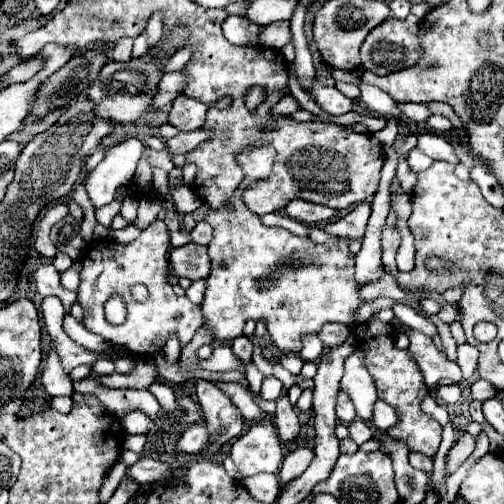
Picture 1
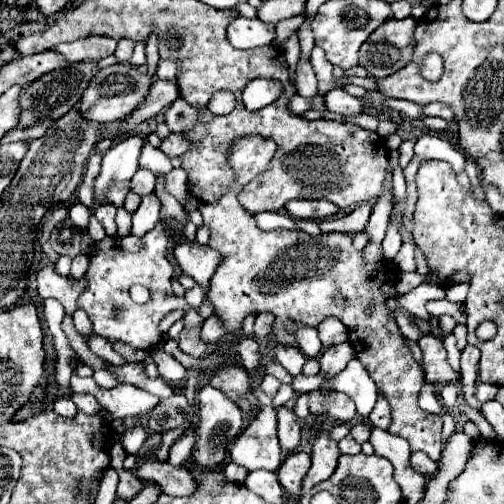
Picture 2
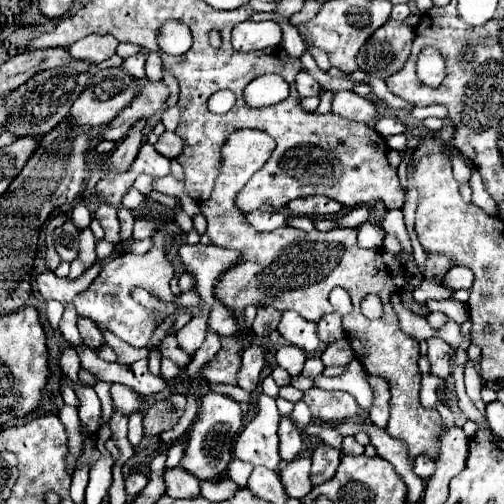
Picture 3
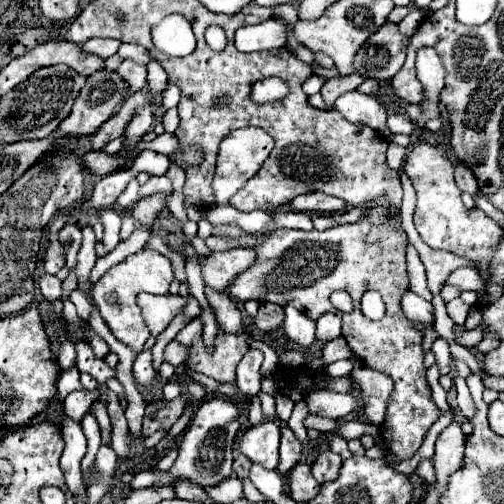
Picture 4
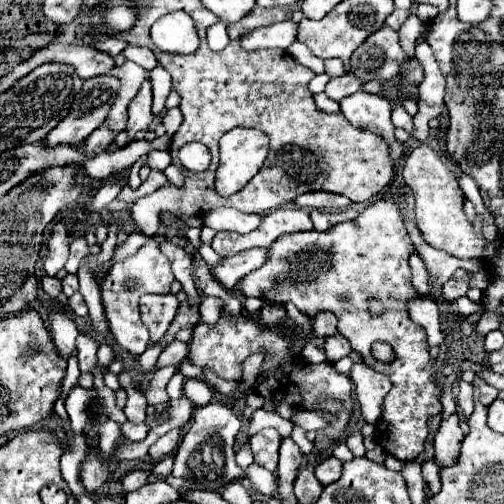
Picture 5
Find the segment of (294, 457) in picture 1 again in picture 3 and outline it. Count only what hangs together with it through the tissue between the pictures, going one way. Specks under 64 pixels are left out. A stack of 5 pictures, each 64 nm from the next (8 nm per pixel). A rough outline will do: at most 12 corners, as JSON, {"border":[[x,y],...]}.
{"border":[[298,456],[280,468],[286,494],[304,498],[310,458]]}

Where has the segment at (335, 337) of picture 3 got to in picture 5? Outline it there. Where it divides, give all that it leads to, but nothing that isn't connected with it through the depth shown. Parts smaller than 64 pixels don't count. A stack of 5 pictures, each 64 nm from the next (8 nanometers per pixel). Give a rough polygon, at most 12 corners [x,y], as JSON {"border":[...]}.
{"border":[[320,312],[314,318],[318,338],[334,336],[338,318],[332,312]]}

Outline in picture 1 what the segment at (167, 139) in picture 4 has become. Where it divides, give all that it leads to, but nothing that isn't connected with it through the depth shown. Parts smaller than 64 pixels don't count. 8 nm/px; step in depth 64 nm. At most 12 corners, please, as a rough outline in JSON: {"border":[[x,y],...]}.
{"border":[[200,128],[168,140],[170,154],[184,154],[214,136]]}

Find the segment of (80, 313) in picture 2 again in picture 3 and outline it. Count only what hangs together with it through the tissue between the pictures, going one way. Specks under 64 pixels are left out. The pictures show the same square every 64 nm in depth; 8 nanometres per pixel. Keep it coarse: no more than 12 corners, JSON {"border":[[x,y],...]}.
{"border":[[78,316],[78,330],[88,348],[104,342],[90,318]]}

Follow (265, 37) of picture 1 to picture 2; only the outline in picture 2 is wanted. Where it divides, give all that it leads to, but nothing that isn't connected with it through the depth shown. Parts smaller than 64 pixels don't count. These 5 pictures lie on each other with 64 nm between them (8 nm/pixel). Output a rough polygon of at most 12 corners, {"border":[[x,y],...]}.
{"border":[[304,14],[280,20],[276,28],[276,46],[300,28]]}

